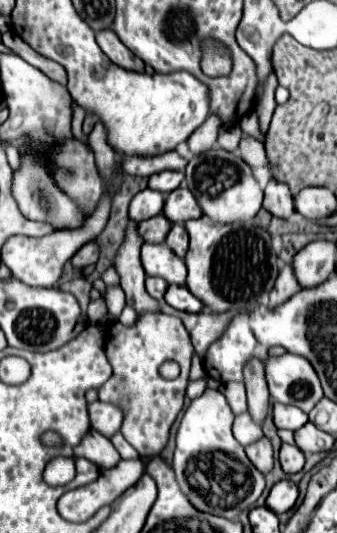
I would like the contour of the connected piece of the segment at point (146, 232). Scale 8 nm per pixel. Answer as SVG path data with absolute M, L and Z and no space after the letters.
M156 215L152 219L140 221L136 225L136 231L144 239L144 243L164 243L164 235L170 231L172 223L164 219L164 215Z

